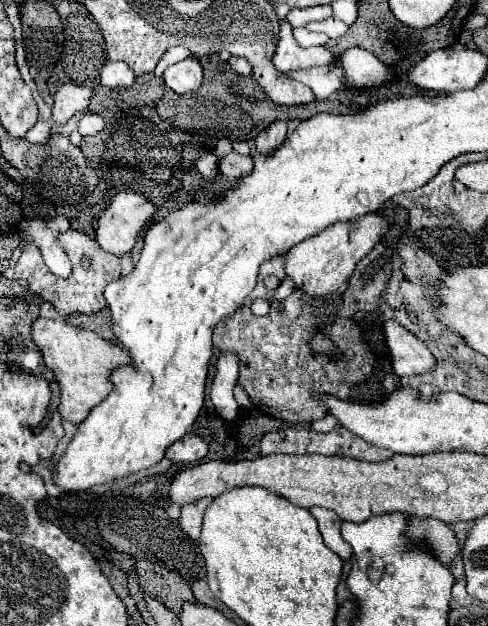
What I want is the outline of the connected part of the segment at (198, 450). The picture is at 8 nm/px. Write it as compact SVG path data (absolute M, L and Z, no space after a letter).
M189 431L183 439L175 441L169 449L167 449L167 459L171 459L173 463L181 463L181 465L197 465L205 459L207 455L207 443L193 431Z

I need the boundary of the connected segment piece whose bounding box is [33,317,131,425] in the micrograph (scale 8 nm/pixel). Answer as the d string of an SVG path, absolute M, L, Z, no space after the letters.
M39 317L33 323L33 339L39 345L45 365L55 373L59 389L61 389L61 405L59 413L63 419L79 425L87 419L91 409L99 405L105 395L111 393L113 385L109 375L121 367L131 365L129 353L125 353L119 345L105 341L91 329L79 329L61 319L43 319Z

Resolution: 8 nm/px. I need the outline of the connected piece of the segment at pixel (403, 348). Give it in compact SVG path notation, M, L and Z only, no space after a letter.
M385 321L383 333L391 353L393 369L399 377L423 375L435 369L437 359L433 357L433 353L413 333L397 325L397 321Z

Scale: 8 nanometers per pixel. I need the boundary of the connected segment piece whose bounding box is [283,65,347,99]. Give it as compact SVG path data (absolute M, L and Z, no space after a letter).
M325 65L325 67L307 67L307 69L297 69L283 73L291 79L301 81L303 85L311 87L315 91L317 99L329 99L333 97L339 89L347 89L343 71L337 65Z

